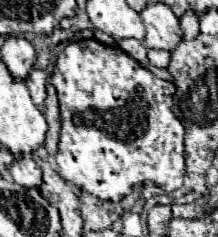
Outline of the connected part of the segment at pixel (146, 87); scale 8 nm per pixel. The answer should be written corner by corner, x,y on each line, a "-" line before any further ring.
80,40
80,42
72,42
68,44
60,56
58,56
58,62
54,66
54,74
50,78
50,84
56,86
58,90
58,98
60,98
60,120
62,120
62,130
60,130
60,144
58,144
58,154
54,158
56,162
56,172
70,184
74,184
76,188
80,188
82,192
88,192
88,194
94,194
98,196
100,200
110,200
110,202
118,202
122,200
124,196
130,194
130,190
136,186
136,184
142,184
142,182
154,182
158,184
166,194
172,194
174,190
178,190
184,182
184,126
182,122
174,116
172,112
172,100
174,100
174,94
176,94
176,88
172,82
166,82
166,80
160,80
158,76
154,76
148,68
140,66
132,56
128,56
122,48
118,46
106,46
98,40

